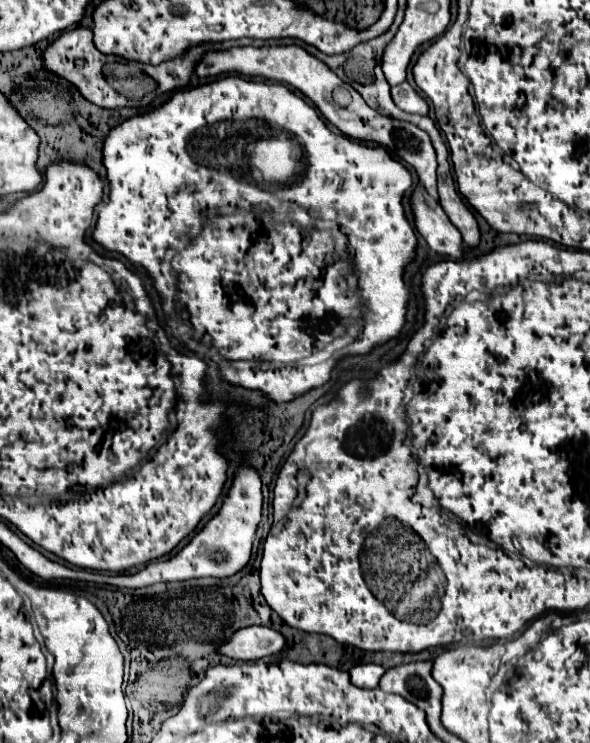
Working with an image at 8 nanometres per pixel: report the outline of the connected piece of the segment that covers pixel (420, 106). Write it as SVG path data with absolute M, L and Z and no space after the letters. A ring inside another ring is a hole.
M402 82L398 86L392 88L392 100L396 102L396 106L404 112L412 112L412 114L428 114L428 104L426 100L408 84Z

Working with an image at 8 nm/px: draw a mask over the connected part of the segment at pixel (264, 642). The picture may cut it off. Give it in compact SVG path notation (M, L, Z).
M250 626L236 630L228 642L218 648L218 654L232 660L260 660L264 656L276 654L284 648L284 636L266 626Z

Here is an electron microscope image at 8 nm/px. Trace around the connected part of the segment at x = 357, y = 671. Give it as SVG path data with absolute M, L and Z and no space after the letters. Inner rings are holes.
M358 664L350 670L350 680L358 688L376 688L386 670L378 664Z

